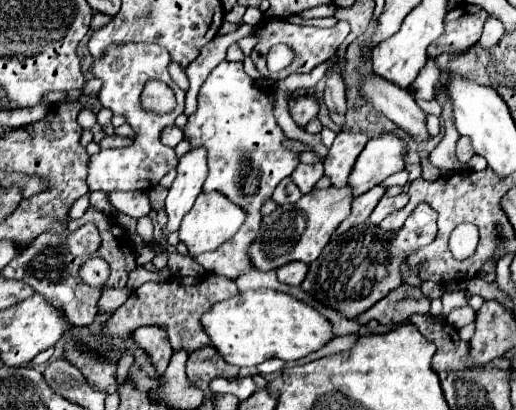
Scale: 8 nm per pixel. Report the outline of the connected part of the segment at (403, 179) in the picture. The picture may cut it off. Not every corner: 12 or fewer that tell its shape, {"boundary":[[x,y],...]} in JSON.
{"boundary":[[402,170],[386,178],[384,187],[406,186],[408,172]]}

